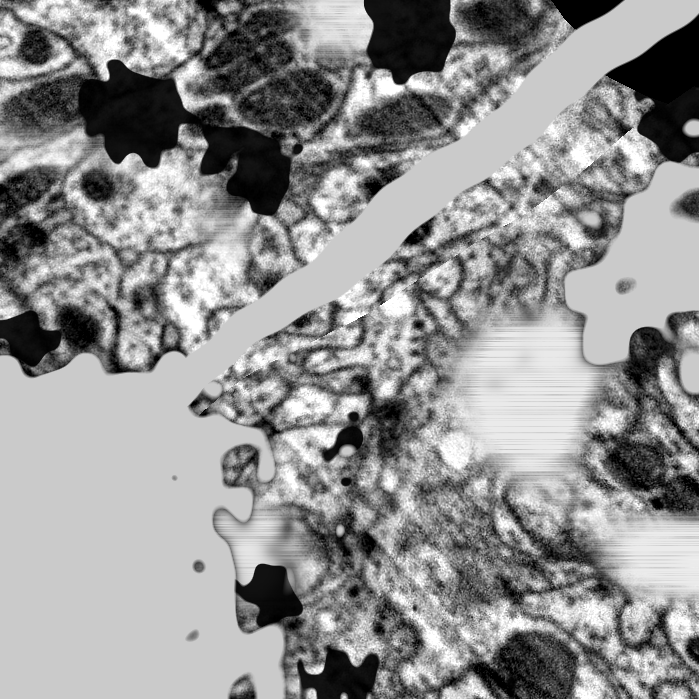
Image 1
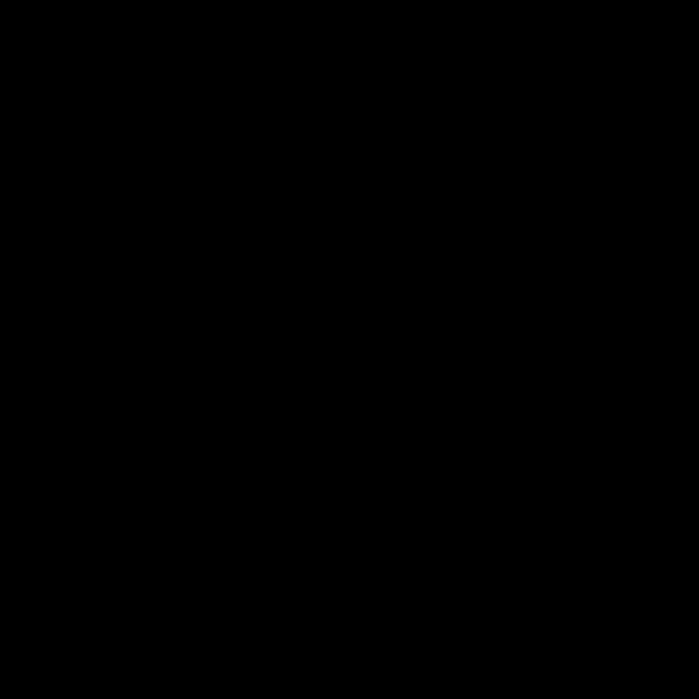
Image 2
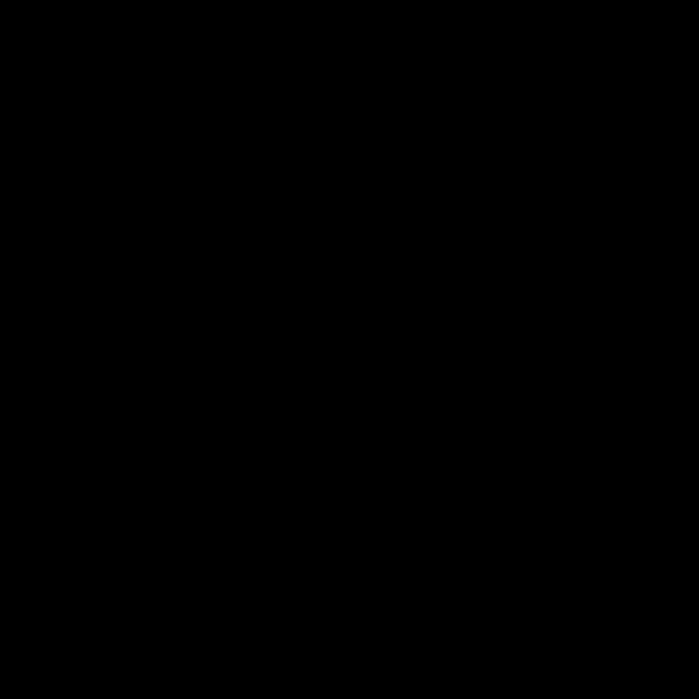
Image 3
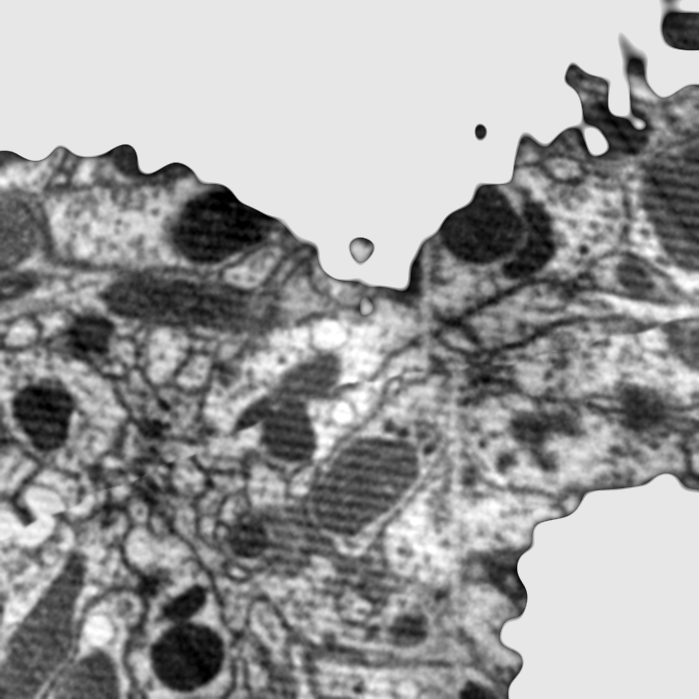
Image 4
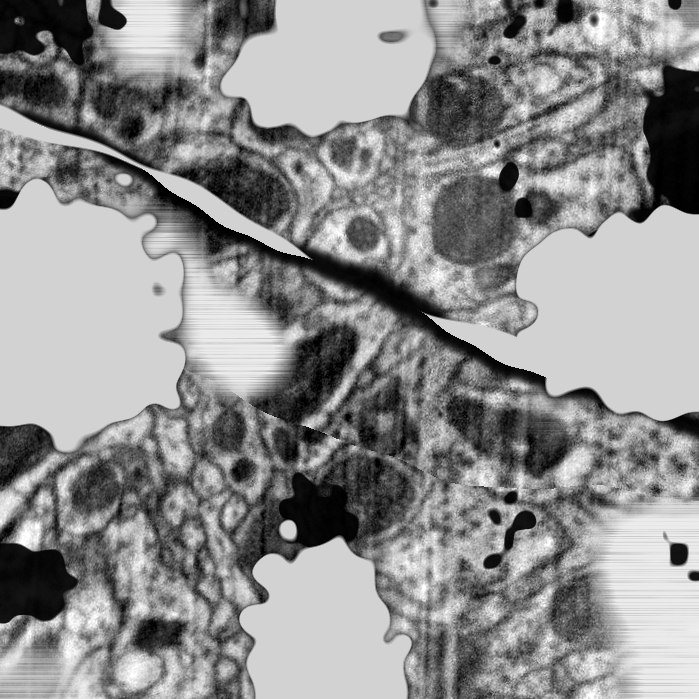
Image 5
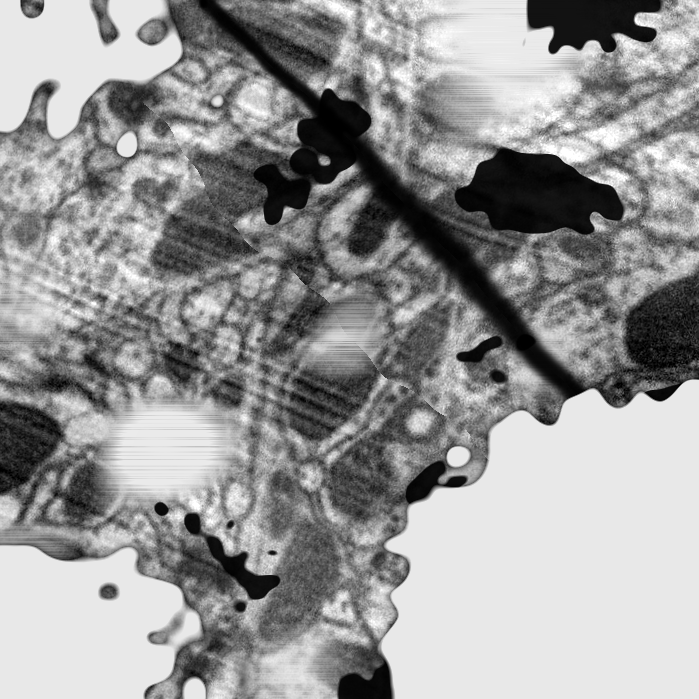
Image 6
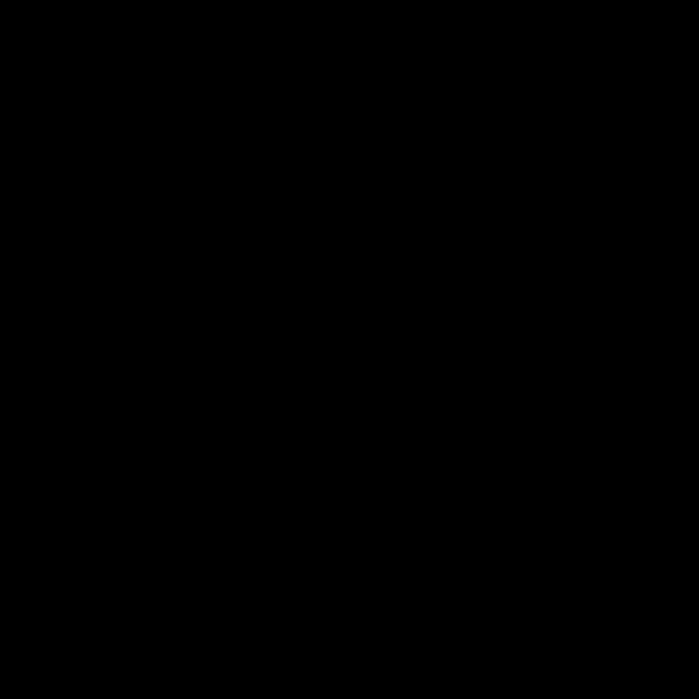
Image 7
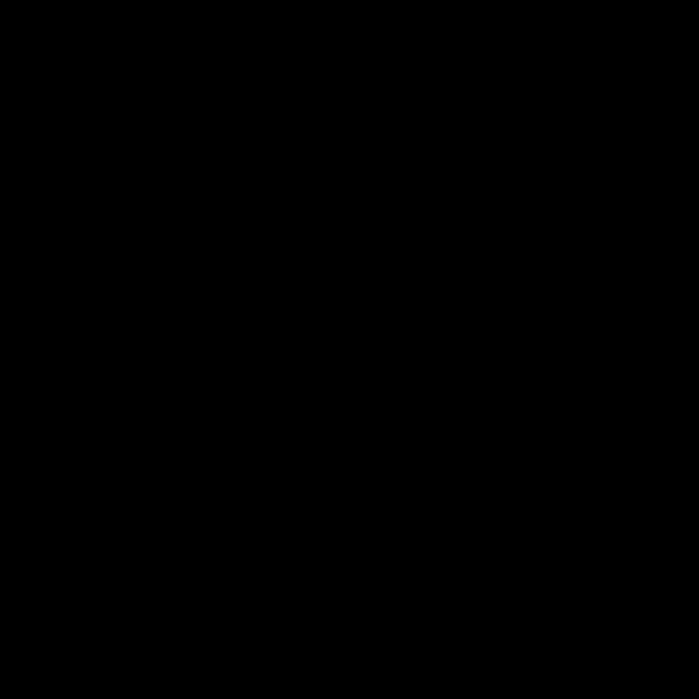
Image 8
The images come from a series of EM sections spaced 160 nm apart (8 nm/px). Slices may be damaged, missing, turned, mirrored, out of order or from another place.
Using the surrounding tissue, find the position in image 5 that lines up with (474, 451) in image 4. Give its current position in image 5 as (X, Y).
(442, 464)

